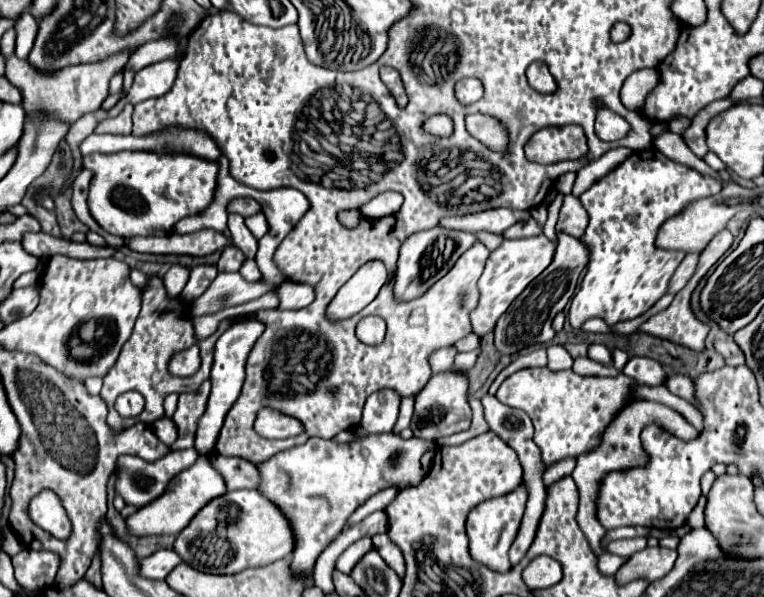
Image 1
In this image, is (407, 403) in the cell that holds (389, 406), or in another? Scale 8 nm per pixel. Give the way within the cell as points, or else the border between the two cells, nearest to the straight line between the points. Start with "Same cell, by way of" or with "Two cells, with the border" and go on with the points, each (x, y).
Two cells, with the border (393, 432), (393, 428), (395, 427), (395, 424), (398, 420), (402, 398)

